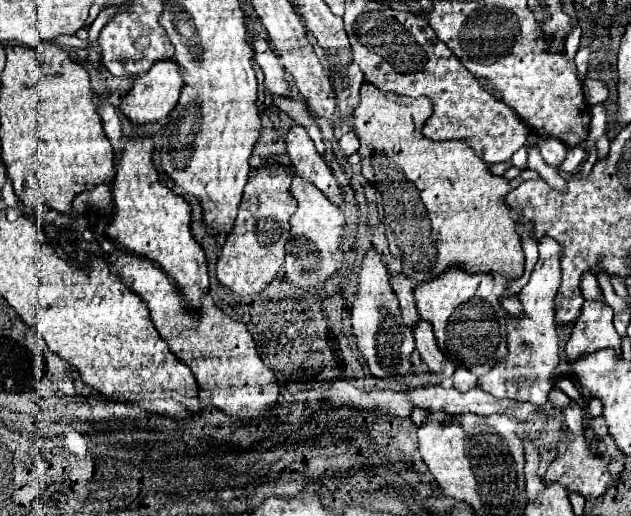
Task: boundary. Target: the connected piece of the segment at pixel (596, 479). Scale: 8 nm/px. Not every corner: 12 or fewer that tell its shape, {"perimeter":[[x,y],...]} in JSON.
{"perimeter":[[574,400],[565,408],[573,438],[553,460],[545,480],[583,498],[613,484],[611,458],[595,460]]}

